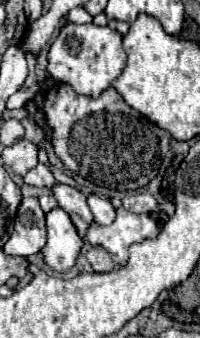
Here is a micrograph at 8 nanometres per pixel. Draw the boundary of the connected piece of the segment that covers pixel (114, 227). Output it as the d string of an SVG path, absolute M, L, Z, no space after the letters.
M120 207L116 211L114 223L110 223L106 227L92 223L88 227L86 241L90 245L104 247L118 265L124 265L128 261L128 247L132 243L142 243L146 239L154 239L158 233L160 233L160 227L150 215L146 215L146 213L134 215L134 213L126 211L124 207Z

